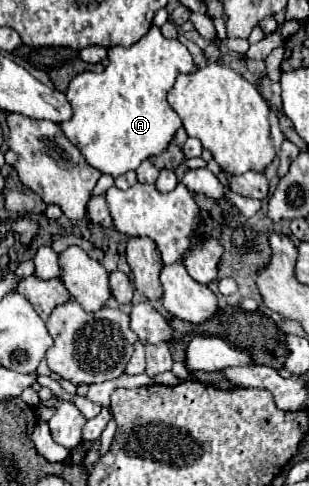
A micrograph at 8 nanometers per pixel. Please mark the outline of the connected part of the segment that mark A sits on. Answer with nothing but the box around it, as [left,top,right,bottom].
[61,25,197,177]

